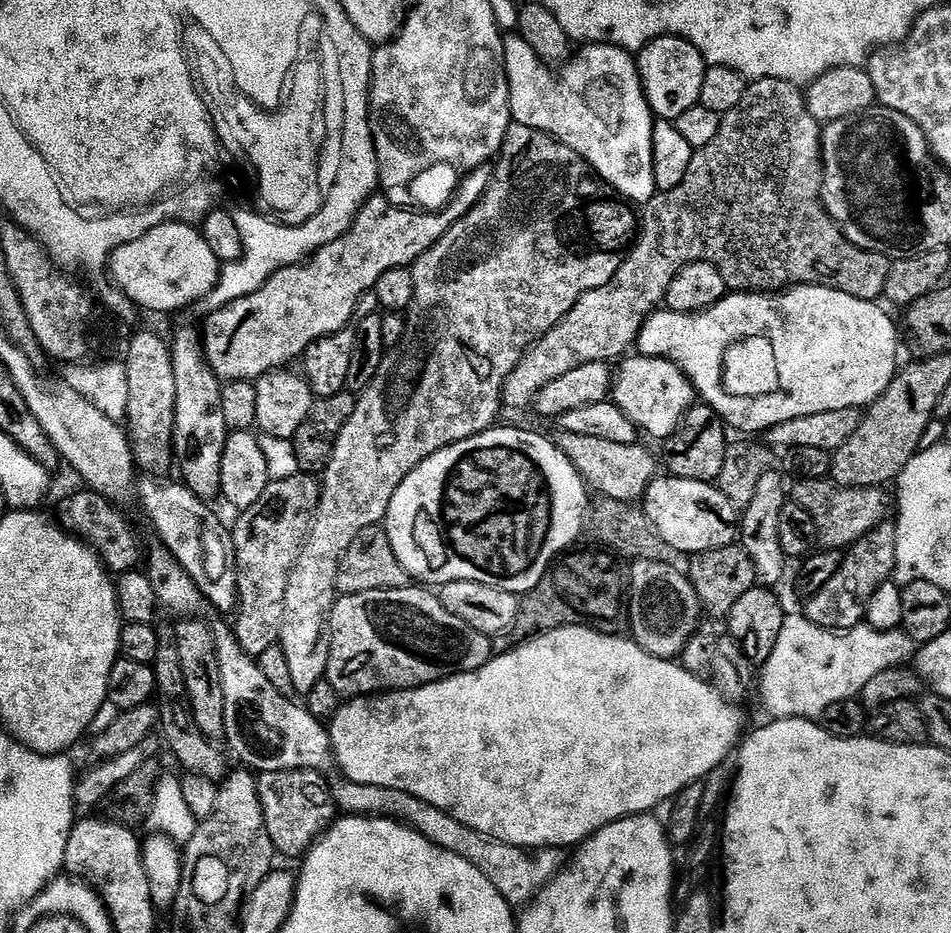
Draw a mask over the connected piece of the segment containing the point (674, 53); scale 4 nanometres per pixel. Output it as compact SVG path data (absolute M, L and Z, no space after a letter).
M659 36L641 48L635 57L636 73L640 76L640 84L644 87L644 96L652 109L653 117L664 122L674 122L686 110L697 107L700 98L700 88L703 84L702 61L695 48L678 36Z

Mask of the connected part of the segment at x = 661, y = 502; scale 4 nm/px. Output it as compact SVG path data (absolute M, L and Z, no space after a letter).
M660 474L645 488L642 495L644 516L648 519L647 527L668 543L674 550L689 554L709 552L724 548L733 543L732 532L728 524L712 508L707 508L700 501L697 485L690 480L677 476Z

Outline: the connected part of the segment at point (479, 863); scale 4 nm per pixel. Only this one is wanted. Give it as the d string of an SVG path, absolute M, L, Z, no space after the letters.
M343 778L337 780L337 784L333 783L330 788L337 809L345 808L343 811L348 814L391 818L397 822L403 822L409 828L415 828L417 832L421 832L429 842L438 845L439 848L466 858L466 862L473 864L496 888L496 891L508 901L509 905L516 906L520 903L523 905L528 902L530 898L528 871L532 868L532 860L528 857L531 855L525 849L515 848L512 844L503 844L501 840L492 840L489 836L483 836L480 832L470 830L466 826L462 826L462 822L446 815L442 810L438 810L402 790L356 784L352 780Z

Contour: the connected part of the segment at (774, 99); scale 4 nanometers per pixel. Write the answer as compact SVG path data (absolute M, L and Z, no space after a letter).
M753 80L745 87L744 95L736 106L729 112L723 113L721 122L712 133L712 141L708 144L699 145L691 153L687 161L688 169L684 172L684 177L673 186L669 192L660 192L638 216L638 231L634 237L634 243L627 249L624 261L620 264L620 269L615 269L611 277L616 279L616 284L612 288L607 288L605 283L596 286L596 300L600 300L600 355L597 361L612 362L615 356L623 357L629 351L628 343L635 341L639 337L640 329L646 317L640 313L640 295L644 292L640 284L644 284L648 290L656 290L661 287L660 275L663 272L671 273L677 266L685 262L699 262L709 264L718 272L723 283L731 289L733 293L754 292L757 294L775 294L781 290L787 290L793 286L803 286L813 284L819 288L833 288L842 294L850 294L859 300L879 301L884 295L887 274L890 260L887 255L878 252L867 252L861 248L855 248L849 240L845 238L828 212L824 209L824 202L820 199L820 187L824 177L824 157L822 155L822 124L821 121L812 117L808 110L808 102L805 93L797 85L785 80Z

